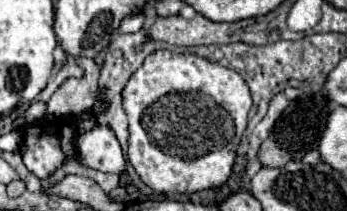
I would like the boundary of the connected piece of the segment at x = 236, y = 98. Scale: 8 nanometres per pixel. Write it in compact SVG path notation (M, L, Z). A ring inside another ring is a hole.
M155 50L129 78L121 96L123 110L129 118L127 156L135 172L149 188L165 194L191 194L221 186L229 178L241 134L247 128L247 114L251 110L249 86L237 70L225 68L195 54Z

